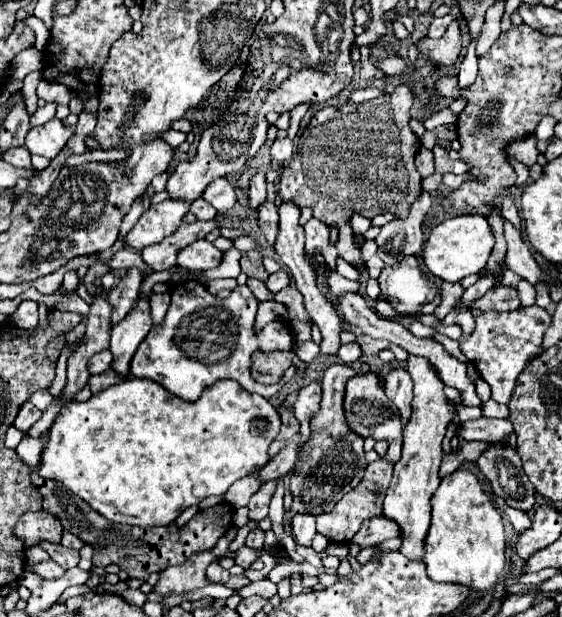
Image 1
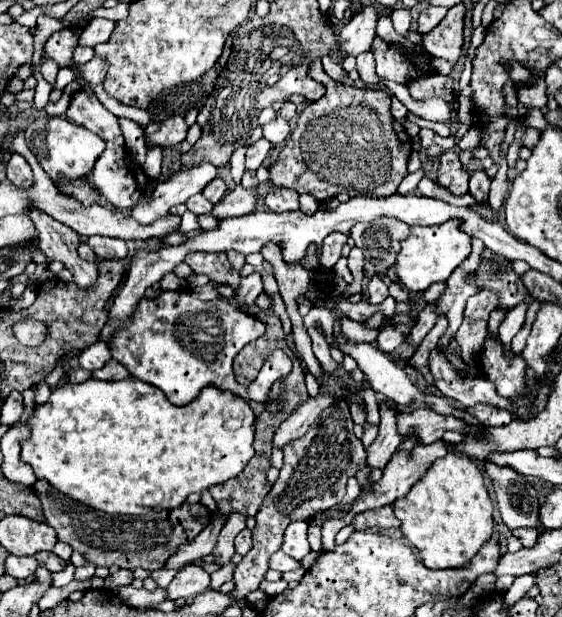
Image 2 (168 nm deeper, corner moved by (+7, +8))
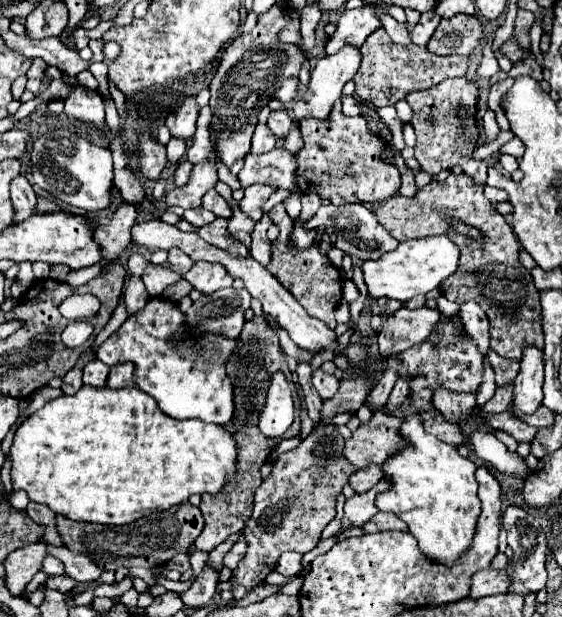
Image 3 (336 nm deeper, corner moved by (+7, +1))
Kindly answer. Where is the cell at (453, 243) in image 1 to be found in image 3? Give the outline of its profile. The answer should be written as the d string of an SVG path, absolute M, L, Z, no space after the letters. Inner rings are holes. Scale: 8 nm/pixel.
M431 235L399 243L395 251L385 253L377 261L365 261L361 269L367 283L367 291L373 299L389 297L405 303L417 295L425 295L431 289L437 289L441 281L453 275L457 271L459 255L459 247L447 235Z

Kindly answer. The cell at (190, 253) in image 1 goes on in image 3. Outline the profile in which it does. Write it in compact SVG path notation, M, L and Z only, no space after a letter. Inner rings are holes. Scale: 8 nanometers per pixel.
M197 261L193 263L193 267L189 269L189 273L185 273L185 279L201 293L213 293L219 291L223 287L233 285L233 277L225 271L225 267L221 267L219 263L209 263L209 261Z

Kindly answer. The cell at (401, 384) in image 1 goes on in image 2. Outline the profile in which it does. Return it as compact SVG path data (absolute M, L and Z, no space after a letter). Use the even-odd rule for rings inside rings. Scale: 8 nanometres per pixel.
M381 406L381 422L379 422L379 436L375 442L367 448L367 466L369 468L379 468L383 470L393 456L393 452L401 444L401 436L397 436L397 426L395 426L395 410Z

